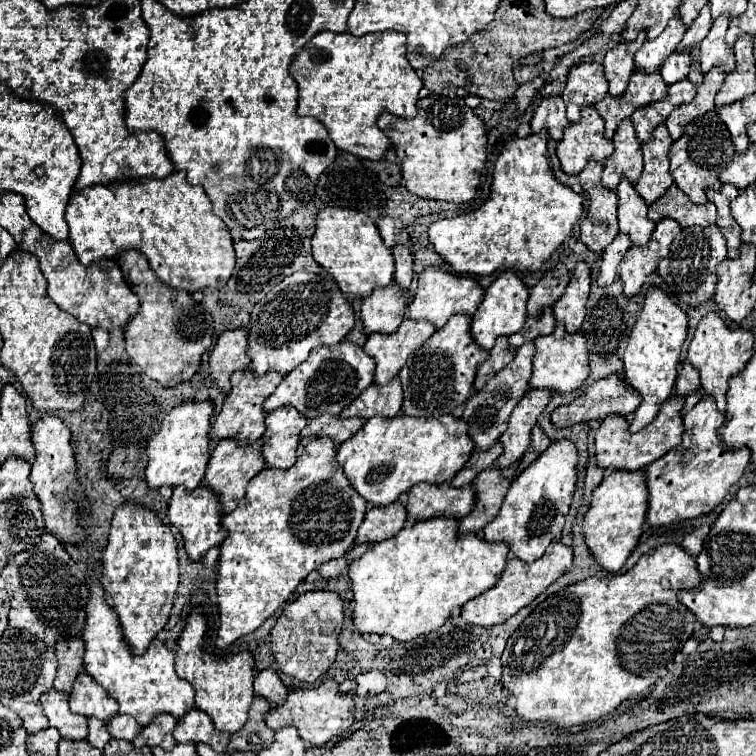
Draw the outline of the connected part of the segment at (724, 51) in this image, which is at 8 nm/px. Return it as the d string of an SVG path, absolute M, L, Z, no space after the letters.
M716 18L708 36L704 38L704 42L700 42L698 48L700 48L702 74L710 72L714 66L718 66L724 74L730 74L736 68L734 50L728 48L724 42L726 28L728 28L728 18Z

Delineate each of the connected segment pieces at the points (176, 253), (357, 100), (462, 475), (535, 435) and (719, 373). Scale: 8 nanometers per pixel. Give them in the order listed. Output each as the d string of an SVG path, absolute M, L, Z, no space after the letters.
M172 172L164 180L140 180L124 182L116 186L92 186L72 194L66 208L66 222L70 228L70 244L80 260L88 266L102 258L114 258L122 250L138 250L148 258L150 268L170 288L184 292L204 292L206 288L222 288L236 268L236 254L230 230L226 224L212 214L212 204L202 186L192 186L186 174Z
M320 32L316 34L302 50L296 54L290 74L300 88L298 98L298 116L312 116L322 122L328 130L330 140L338 150L350 152L362 160L382 160L386 152L392 148L390 138L378 128L376 120L382 112L390 112L394 116L412 118L416 114L418 92L422 88L422 80L416 70L406 60L406 38L400 32L372 32L364 36L352 36L350 32Z
M464 466L464 468L456 474L456 478L452 480L452 486L462 488L462 486L468 486L472 480L474 480L474 476L472 476L472 468L470 468L470 466Z
M536 426L534 430L532 430L532 442L530 442L530 448L526 450L526 454L522 456L522 460L520 460L520 464L518 464L518 470L516 470L516 476L528 466L528 464L532 464L548 446L550 446L552 442L544 436L544 432Z
M708 314L702 318L702 322L698 324L694 338L690 342L688 348L688 356L686 360L692 364L692 368L696 368L700 372L700 382L702 382L702 390L704 394L712 396L718 404L718 410L724 412L726 410L726 390L728 390L728 380L736 374L740 374L746 366L746 362L752 358L754 350L754 338L748 330L742 328L730 328L720 316L716 314Z

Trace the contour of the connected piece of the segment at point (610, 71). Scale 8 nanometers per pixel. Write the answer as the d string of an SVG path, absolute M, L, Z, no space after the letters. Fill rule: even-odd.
M618 44L616 48L606 52L604 76L610 84L610 90L608 90L610 96L620 96L626 90L632 72L634 72L634 54L628 44Z

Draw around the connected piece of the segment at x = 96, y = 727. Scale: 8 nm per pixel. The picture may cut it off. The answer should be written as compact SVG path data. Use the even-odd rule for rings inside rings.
M88 718L88 742L94 746L94 748L98 748L98 750L104 750L104 746L108 744L108 740L112 738L110 734L108 734L108 730L106 730L106 724L104 722L100 722L100 720L96 720L96 718Z

